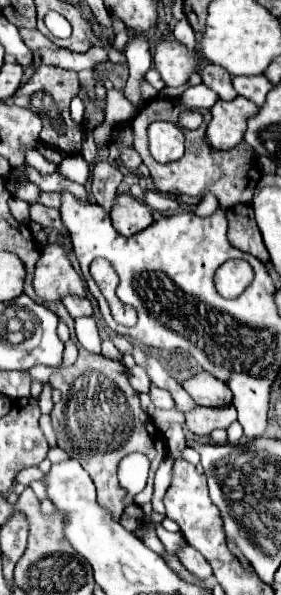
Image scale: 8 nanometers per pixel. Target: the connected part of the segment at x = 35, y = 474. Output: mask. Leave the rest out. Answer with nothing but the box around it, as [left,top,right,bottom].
[16,466,44,486]

